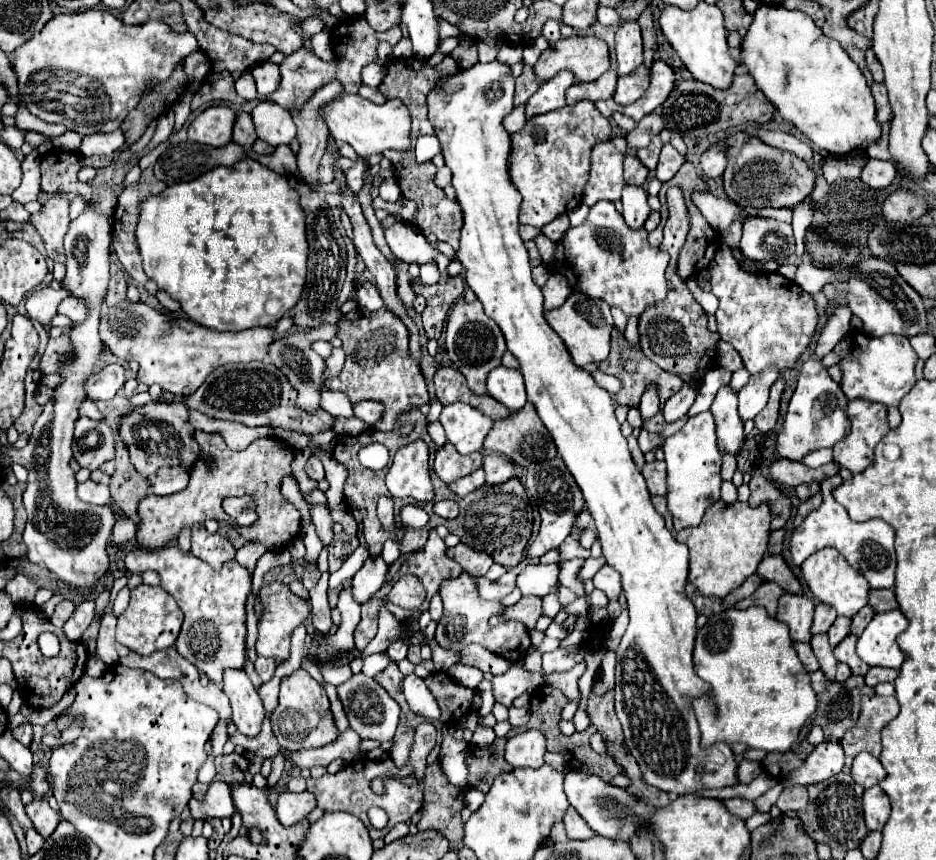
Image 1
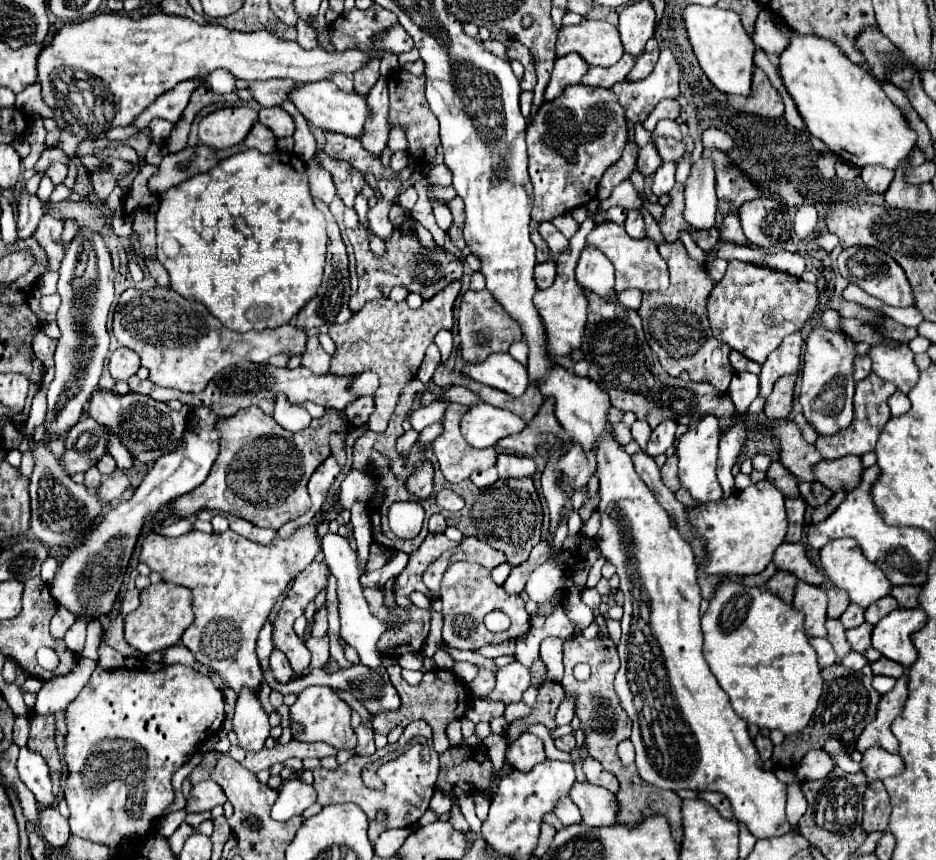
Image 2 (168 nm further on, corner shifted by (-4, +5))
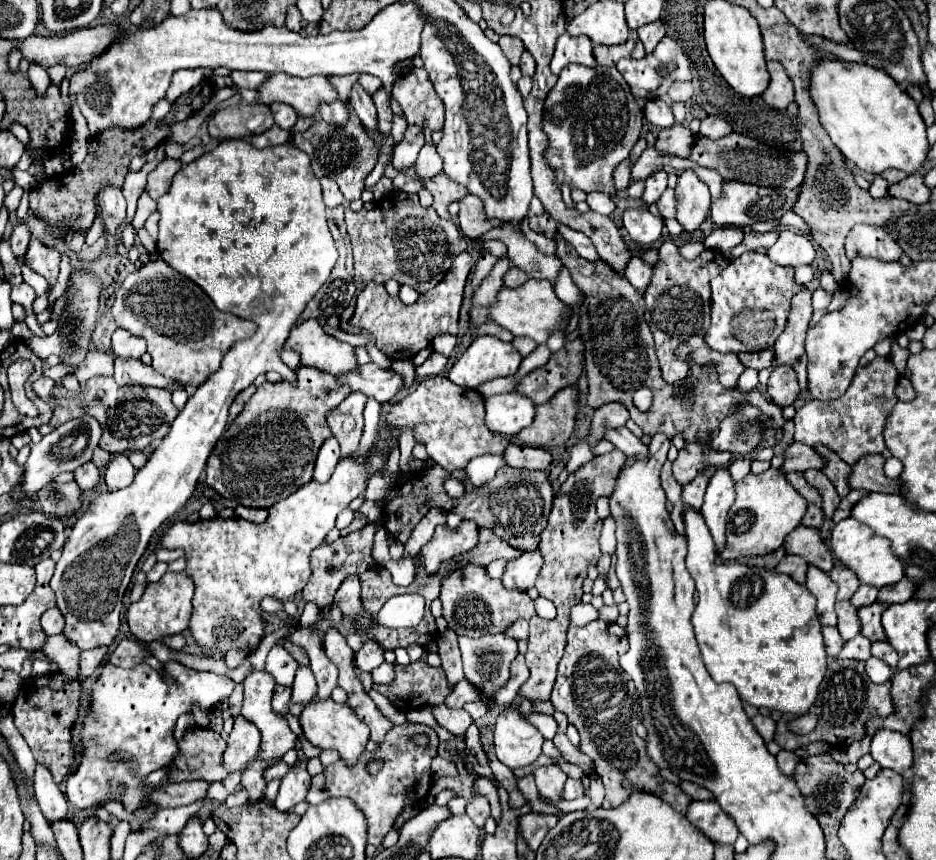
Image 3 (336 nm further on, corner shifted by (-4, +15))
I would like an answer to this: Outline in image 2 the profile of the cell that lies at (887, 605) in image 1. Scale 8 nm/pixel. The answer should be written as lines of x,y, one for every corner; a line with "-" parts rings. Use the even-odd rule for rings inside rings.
893,586
889,594
899,602
899,608
915,608
919,588
917,586

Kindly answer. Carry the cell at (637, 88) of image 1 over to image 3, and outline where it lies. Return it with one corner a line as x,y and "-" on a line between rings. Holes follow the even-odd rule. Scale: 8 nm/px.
655,20
655,22
651,22
651,24
645,24
643,28
637,30
637,36
639,36
639,40
645,44
647,54
651,54
651,50
655,50
655,46
659,44
659,40
665,36
663,22
661,22
661,20

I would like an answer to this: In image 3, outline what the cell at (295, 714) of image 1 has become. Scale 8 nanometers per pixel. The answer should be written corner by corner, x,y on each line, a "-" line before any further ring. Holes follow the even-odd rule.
331,698
323,700
323,702
317,702
317,700
309,702
305,706
303,714
299,716
299,720
301,720
305,738
313,746
317,746
321,750
335,748
345,764
355,764
355,760
365,750
365,744
369,742
369,728
355,716
355,712
347,704
335,704

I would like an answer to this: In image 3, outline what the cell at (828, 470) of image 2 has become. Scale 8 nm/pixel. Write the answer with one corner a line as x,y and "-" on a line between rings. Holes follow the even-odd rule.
869,454
863,456
851,472
849,484
851,488
863,488
867,492
901,492
901,480
899,478
887,478
883,472
885,456
881,454

